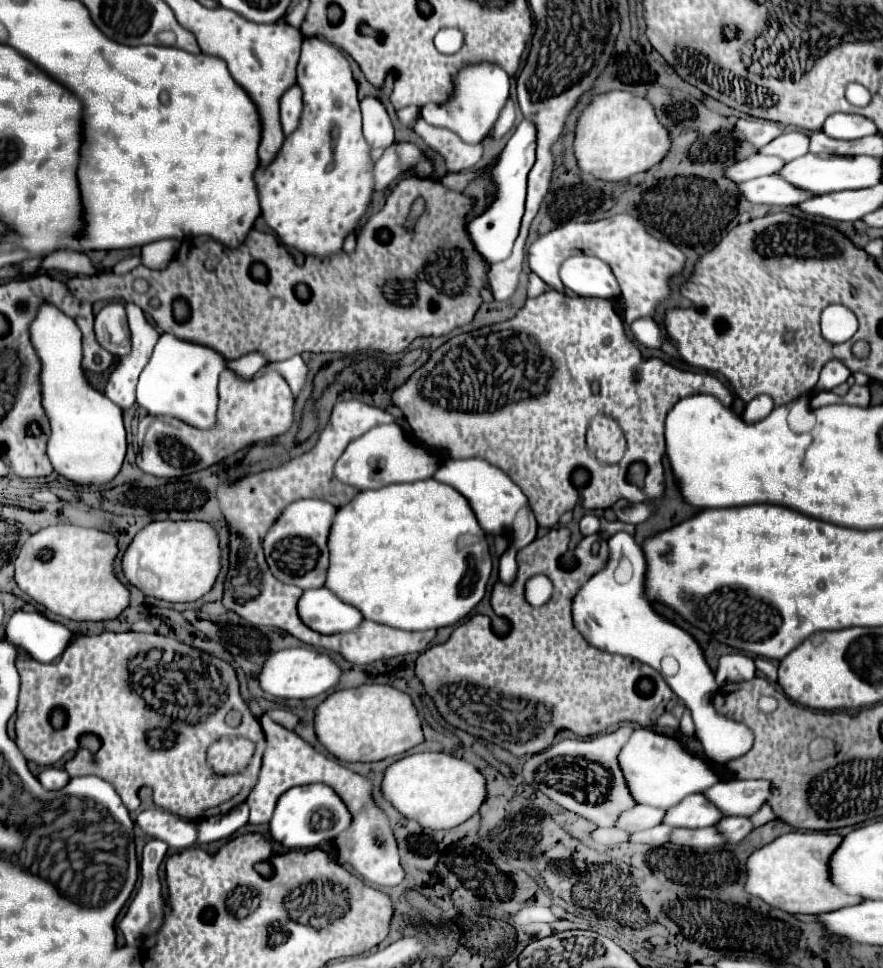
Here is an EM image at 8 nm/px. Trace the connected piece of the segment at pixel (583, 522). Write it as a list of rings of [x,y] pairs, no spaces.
[[[592,514],[585,515],[580,520],[580,531],[583,536],[589,536],[598,533],[600,530],[600,523],[597,516]]]

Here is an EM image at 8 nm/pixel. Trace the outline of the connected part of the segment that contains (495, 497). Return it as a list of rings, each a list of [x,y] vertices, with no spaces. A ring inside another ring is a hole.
[[[448,459],[448,461],[438,465],[434,479],[440,483],[446,483],[446,485],[452,485],[458,493],[462,493],[470,501],[470,505],[472,505],[472,509],[474,509],[474,513],[476,513],[476,517],[486,533],[510,537],[510,549],[506,549],[500,557],[500,581],[504,581],[504,583],[514,581],[514,577],[516,577],[516,553],[514,553],[514,549],[520,551],[522,547],[532,543],[538,530],[535,516],[530,515],[530,531],[522,539],[514,537],[514,529],[512,529],[514,515],[521,508],[528,506],[528,499],[522,490],[515,483],[512,483],[512,479],[502,469],[490,465],[484,459],[456,459],[456,461]],[[478,499],[482,499],[482,505],[476,503]]]

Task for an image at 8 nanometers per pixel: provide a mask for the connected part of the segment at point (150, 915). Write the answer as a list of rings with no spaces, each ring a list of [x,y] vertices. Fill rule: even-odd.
[[[148,841],[146,847],[144,847],[144,853],[142,853],[142,863],[140,863],[140,871],[142,871],[142,885],[136,893],[136,897],[132,899],[126,915],[120,919],[118,927],[120,931],[124,933],[124,939],[126,939],[126,945],[132,945],[132,947],[140,947],[140,939],[146,937],[146,935],[152,935],[160,929],[162,925],[162,905],[164,905],[164,899],[162,899],[162,885],[158,881],[158,867],[162,863],[162,859],[166,857],[166,851],[168,851],[168,845],[164,841]]]

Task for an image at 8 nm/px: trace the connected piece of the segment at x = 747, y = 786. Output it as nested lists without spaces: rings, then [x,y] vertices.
[[[718,781],[706,789],[704,797],[722,809],[722,815],[752,815],[758,811],[770,795],[768,781]]]

